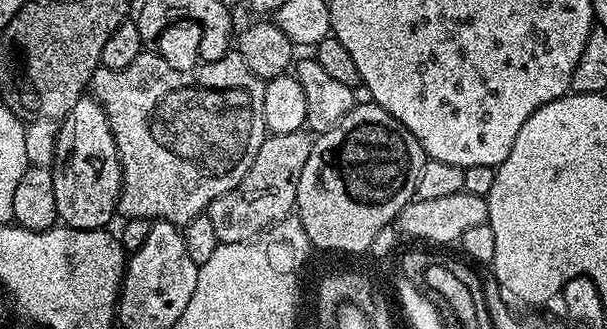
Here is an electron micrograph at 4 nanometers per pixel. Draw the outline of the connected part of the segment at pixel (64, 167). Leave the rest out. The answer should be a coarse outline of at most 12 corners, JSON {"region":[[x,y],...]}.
{"region":[[79,98],[49,169],[62,225],[116,217],[123,169],[107,114]]}

